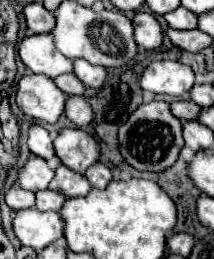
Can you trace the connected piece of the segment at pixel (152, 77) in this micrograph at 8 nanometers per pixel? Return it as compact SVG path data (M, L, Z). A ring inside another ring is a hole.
M153 61L141 75L141 89L159 95L185 95L195 83L195 73L179 61Z

